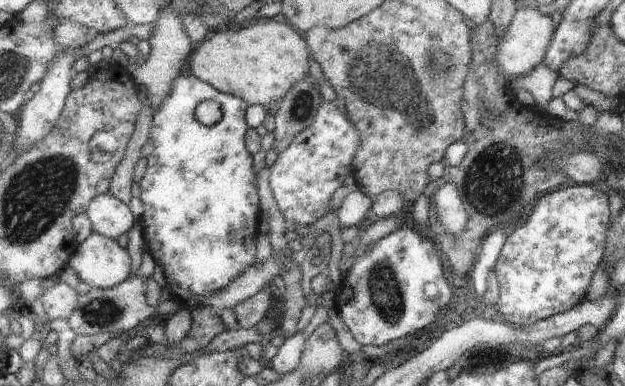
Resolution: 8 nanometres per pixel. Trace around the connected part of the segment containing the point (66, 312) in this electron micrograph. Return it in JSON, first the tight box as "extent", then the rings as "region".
{"extent":[42,282,80,320],"region":[[[59,282],[52,289],[48,289],[48,292],[45,292],[42,297],[43,313],[48,320],[70,320],[80,303],[78,291],[64,282]]]}

